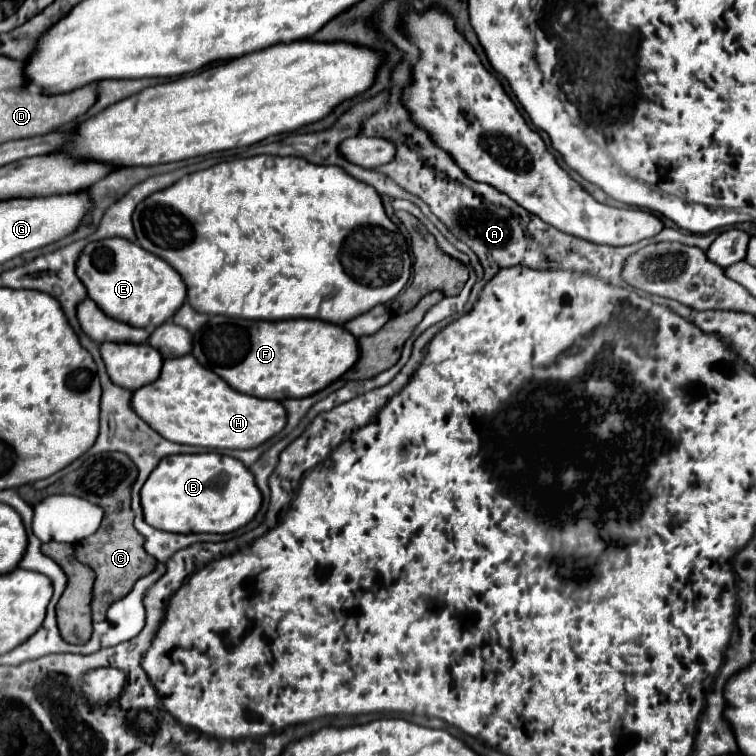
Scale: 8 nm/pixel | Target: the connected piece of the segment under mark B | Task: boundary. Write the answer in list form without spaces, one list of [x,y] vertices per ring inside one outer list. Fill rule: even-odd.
[[[219,453],[169,455],[151,471],[141,489],[141,507],[151,527],[171,533],[231,533],[247,525],[261,507],[261,491],[251,471]]]

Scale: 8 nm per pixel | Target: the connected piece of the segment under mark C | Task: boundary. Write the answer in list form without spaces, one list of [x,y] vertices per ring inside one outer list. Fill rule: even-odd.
[[[101,453],[89,457],[77,471],[65,475],[51,487],[47,487],[39,495],[51,495],[51,493],[69,493],[77,495],[81,499],[87,499],[99,507],[103,507],[103,523],[95,535],[91,535],[85,541],[77,541],[75,547],[75,557],[77,561],[89,565],[95,571],[95,587],[93,587],[93,621],[103,621],[107,609],[111,603],[119,601],[125,593],[131,591],[133,583],[147,573],[153,571],[155,559],[143,549],[143,537],[137,533],[133,527],[133,511],[129,507],[129,497],[131,497],[131,481],[137,477],[137,467],[125,453]]]

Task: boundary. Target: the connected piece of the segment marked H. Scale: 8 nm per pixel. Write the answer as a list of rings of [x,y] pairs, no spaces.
[[[191,355],[165,359],[157,381],[133,391],[131,409],[161,437],[207,449],[253,449],[285,427],[287,413],[279,401],[259,399],[231,389],[219,375],[201,367]]]

